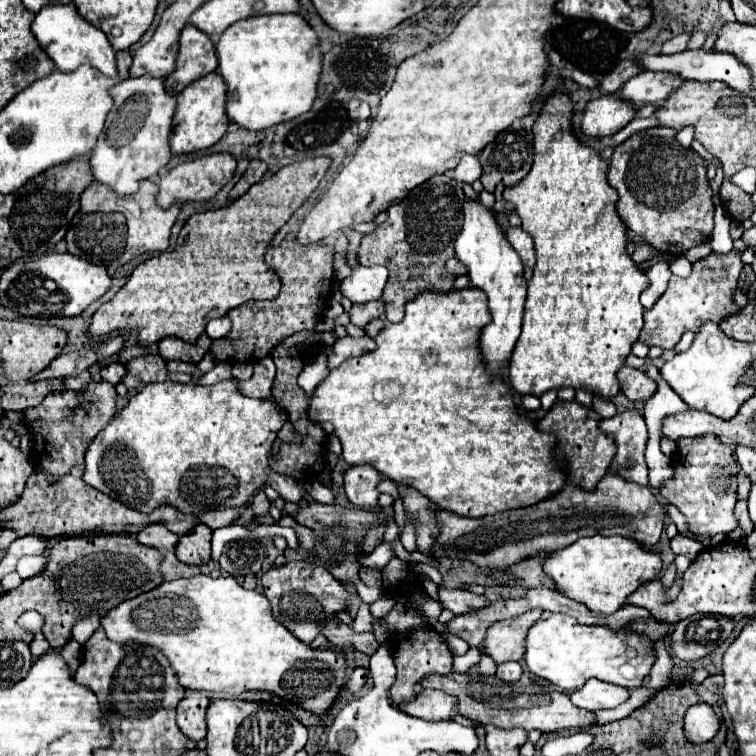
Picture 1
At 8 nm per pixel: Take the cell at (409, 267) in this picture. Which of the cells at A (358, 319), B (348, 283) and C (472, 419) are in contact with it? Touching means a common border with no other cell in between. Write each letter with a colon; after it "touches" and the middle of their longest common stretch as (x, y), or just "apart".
A: touches (383, 304)
B: touches (382, 265)
C: touches (416, 297)

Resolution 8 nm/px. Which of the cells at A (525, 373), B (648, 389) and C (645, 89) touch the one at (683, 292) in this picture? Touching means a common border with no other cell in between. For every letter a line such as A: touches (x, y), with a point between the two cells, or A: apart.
A: touches (642, 324)
B: apart
C: apart

